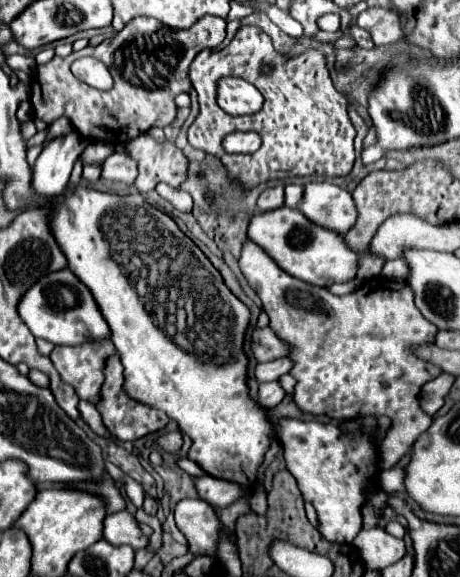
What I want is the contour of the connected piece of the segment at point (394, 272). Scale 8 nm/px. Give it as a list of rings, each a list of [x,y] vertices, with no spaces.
[[[401,257],[387,261],[381,269],[381,277],[393,281],[393,279],[405,279],[405,273],[409,271],[409,265],[405,265],[405,261],[401,261]]]

